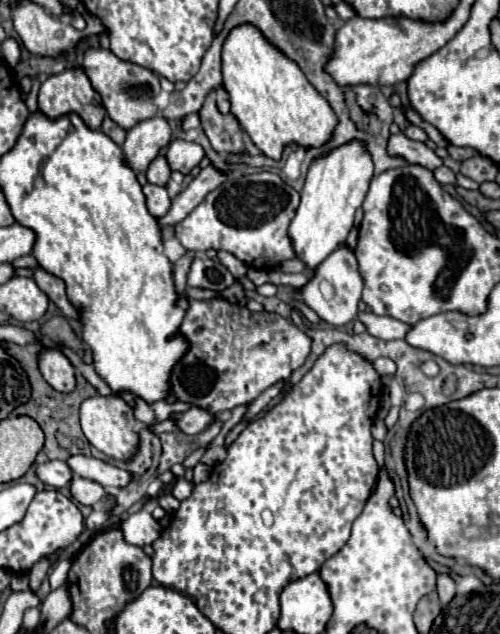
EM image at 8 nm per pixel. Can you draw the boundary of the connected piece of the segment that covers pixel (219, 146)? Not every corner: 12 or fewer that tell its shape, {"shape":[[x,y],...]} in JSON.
{"shape":[[216,89],[198,111],[202,129],[218,153],[244,151],[232,113],[216,107]]}

